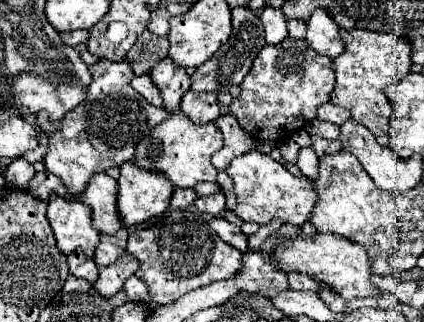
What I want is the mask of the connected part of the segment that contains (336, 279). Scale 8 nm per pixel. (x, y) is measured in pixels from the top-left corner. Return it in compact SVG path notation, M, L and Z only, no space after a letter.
M303 233L295 237L295 243L287 247L287 251L275 251L273 253L275 263L281 267L281 271L299 271L307 273L313 279L323 279L323 283L331 285L331 289L339 291L345 299L353 297L373 297L381 291L371 283L371 259L367 255L367 247L363 243L347 241L339 235L315 235L311 239L305 239Z

